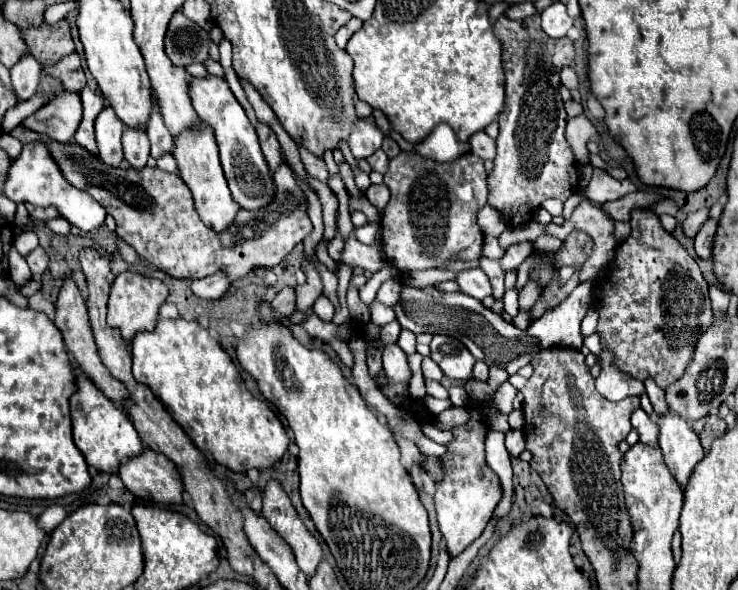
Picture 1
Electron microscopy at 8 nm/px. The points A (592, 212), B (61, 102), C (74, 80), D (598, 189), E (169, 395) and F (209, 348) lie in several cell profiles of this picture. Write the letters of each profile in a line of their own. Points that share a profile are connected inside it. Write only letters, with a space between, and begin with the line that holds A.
A
B
C
D
E F

